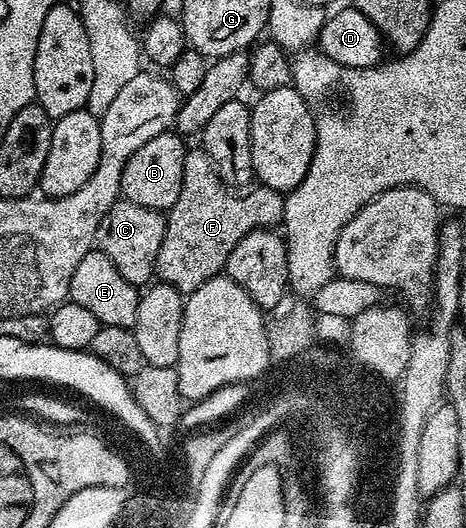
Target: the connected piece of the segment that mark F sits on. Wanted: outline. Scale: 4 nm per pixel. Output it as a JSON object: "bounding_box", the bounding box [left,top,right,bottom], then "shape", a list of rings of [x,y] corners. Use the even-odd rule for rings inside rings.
{"bounding_box":[155,149,285,296],"shape":[[[189,149],[182,168],[182,192],[166,214],[166,232],[162,236],[162,248],[158,248],[155,277],[185,296],[202,288],[206,280],[217,277],[223,271],[226,260],[230,252],[234,252],[234,244],[238,244],[238,240],[255,230],[276,228],[283,223],[284,199],[285,195],[281,191],[272,190],[268,186],[257,185],[244,193],[229,188],[218,176],[210,156],[205,154],[203,149]]]}

